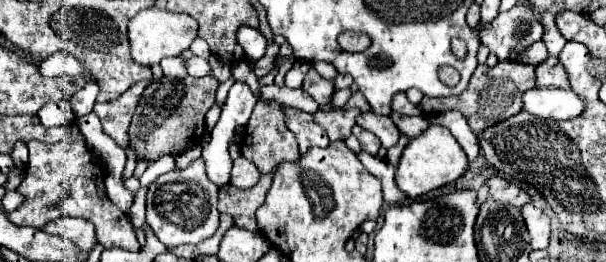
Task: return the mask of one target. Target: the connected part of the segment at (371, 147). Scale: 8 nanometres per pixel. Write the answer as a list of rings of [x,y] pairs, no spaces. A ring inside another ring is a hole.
[[[354,126],[354,128],[352,128],[352,134],[360,140],[362,150],[366,150],[368,154],[378,154],[378,150],[380,150],[380,140],[378,140],[374,134],[362,130],[360,126]]]

